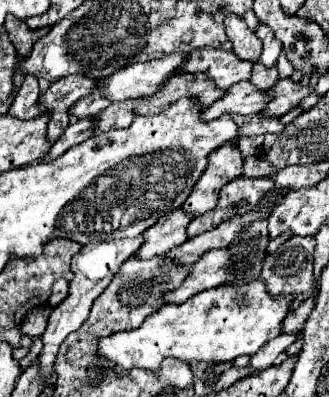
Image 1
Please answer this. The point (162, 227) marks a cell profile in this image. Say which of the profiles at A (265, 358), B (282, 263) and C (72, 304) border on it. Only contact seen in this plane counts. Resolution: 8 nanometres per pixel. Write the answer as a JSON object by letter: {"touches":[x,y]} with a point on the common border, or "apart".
{"A":"apart","B":"apart","C":{"touches":[141,245]}}

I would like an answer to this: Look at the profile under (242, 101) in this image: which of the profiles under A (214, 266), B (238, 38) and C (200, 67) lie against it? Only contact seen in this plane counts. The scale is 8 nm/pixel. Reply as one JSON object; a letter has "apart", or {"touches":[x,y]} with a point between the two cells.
{"A":"apart","B":"apart","C":{"touches":[237,83]}}

